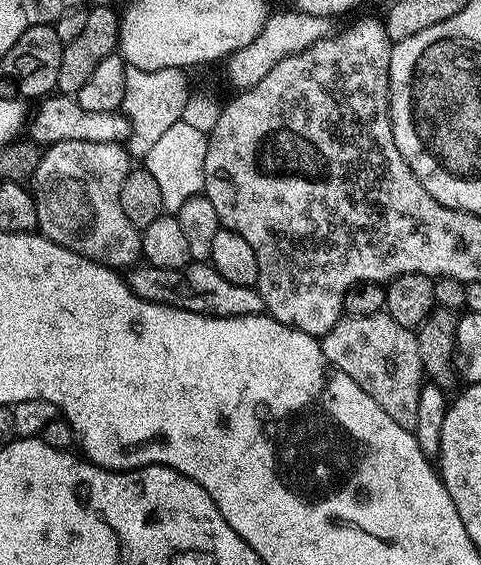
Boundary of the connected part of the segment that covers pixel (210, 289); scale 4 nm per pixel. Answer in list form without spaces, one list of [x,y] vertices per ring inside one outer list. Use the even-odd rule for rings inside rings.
[[[144,262],[133,267],[126,279],[134,294],[146,298],[146,302],[165,304],[203,316],[258,316],[264,312],[264,303],[255,288],[226,282],[226,278],[222,278],[222,274],[213,270],[208,262],[189,262],[185,268],[162,268]]]

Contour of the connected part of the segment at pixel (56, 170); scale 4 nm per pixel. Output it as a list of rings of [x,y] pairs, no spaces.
[[[67,140],[47,145],[43,149],[35,177],[30,184],[30,191],[36,197],[36,228],[47,240],[58,242],[75,252],[84,250],[84,256],[91,260],[95,256],[106,256],[100,258],[100,264],[105,264],[107,268],[124,270],[135,265],[141,259],[140,232],[130,230],[132,224],[126,218],[126,214],[122,214],[120,201],[122,182],[130,171],[128,162],[130,163],[130,156],[123,143]]]

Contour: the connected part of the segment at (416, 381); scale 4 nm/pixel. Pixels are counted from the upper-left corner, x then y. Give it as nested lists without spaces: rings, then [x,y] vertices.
[[[345,314],[322,337],[320,348],[329,365],[354,378],[354,382],[358,382],[358,386],[362,386],[362,390],[366,390],[366,394],[370,394],[370,398],[374,398],[398,426],[409,430],[418,426],[418,394],[425,374],[422,358],[418,358],[418,342],[413,329],[398,326],[398,322],[386,314]]]

